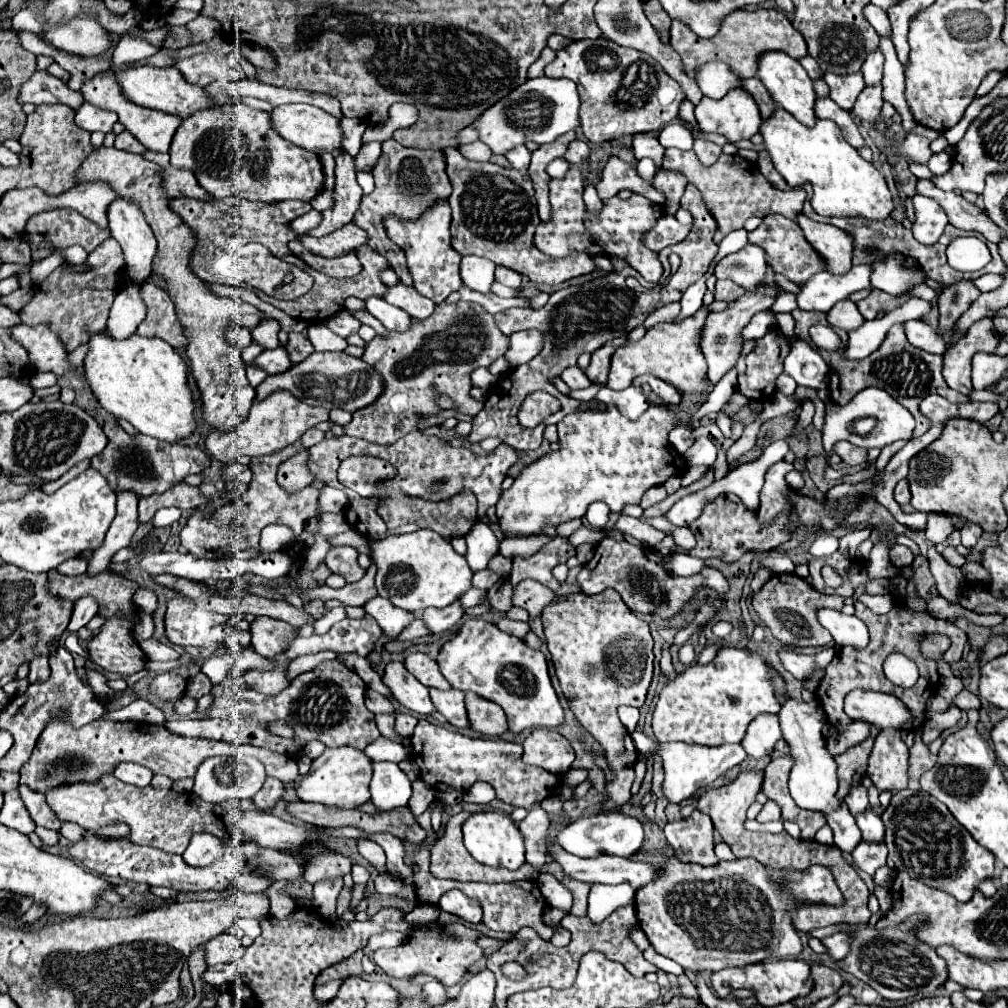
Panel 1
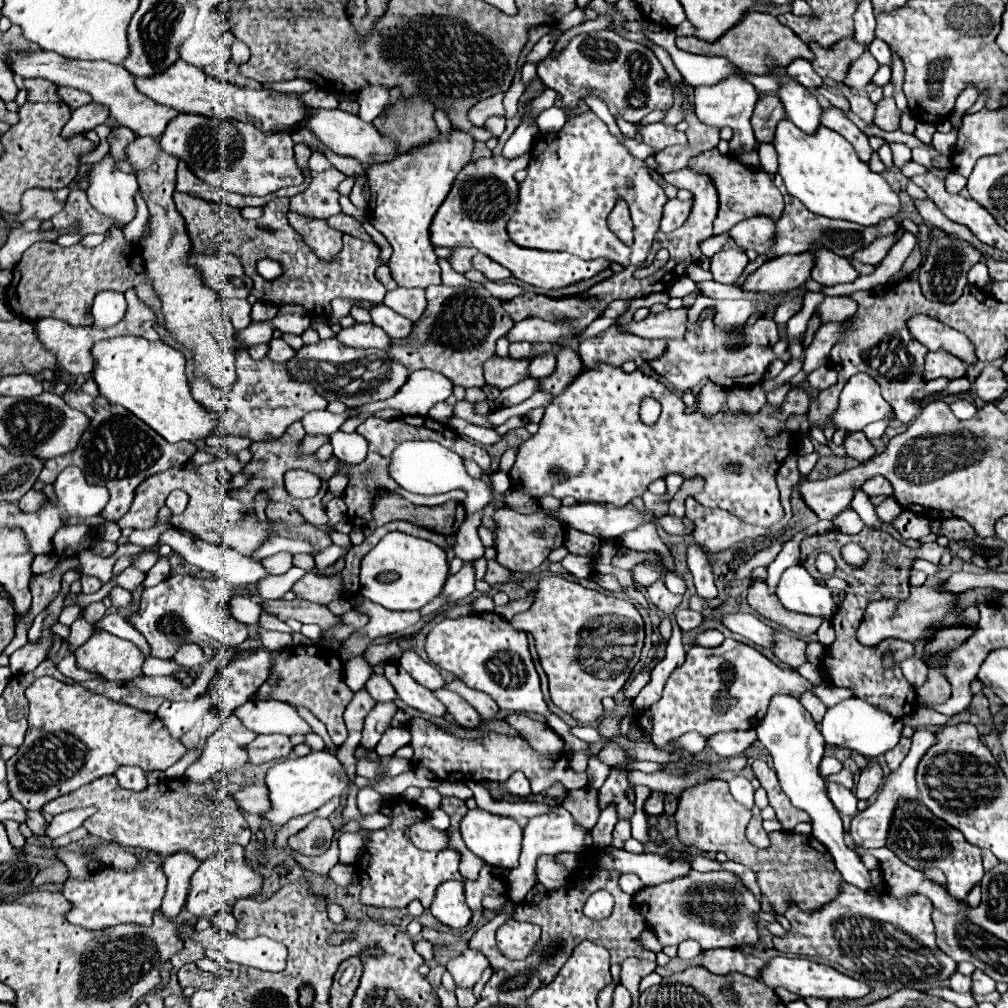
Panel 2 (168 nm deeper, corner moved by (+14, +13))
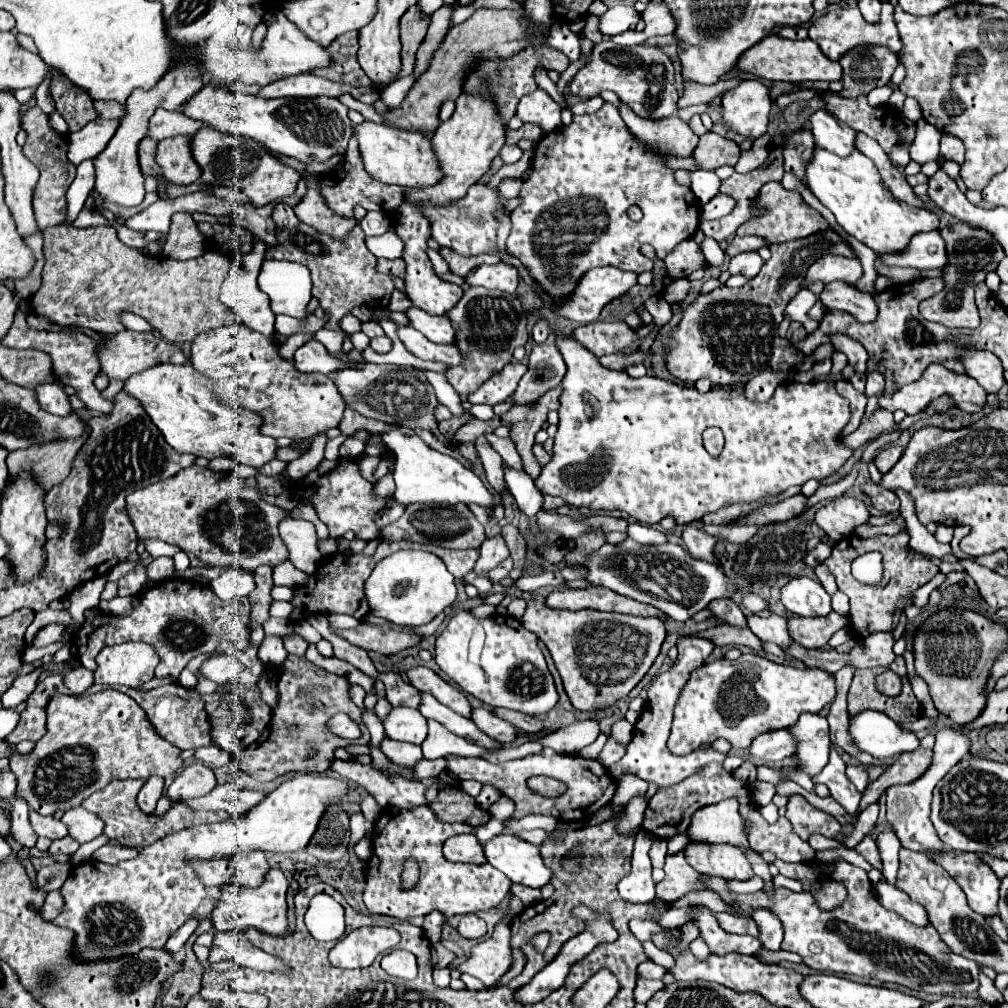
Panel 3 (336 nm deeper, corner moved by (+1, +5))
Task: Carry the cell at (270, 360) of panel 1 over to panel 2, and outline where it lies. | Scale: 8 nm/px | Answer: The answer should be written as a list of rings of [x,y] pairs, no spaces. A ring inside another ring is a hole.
[[[272,340],[270,342],[270,352],[268,352],[270,360],[288,362],[292,358],[292,354],[296,354],[296,350],[292,350],[284,340]]]

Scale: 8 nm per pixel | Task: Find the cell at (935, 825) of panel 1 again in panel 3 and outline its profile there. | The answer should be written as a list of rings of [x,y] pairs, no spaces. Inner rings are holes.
[[[929,850],[927,856],[943,866],[955,882],[963,888],[969,906],[983,914],[997,914],[999,900],[999,878],[995,872],[981,860],[979,854],[973,852],[955,852],[955,850]]]

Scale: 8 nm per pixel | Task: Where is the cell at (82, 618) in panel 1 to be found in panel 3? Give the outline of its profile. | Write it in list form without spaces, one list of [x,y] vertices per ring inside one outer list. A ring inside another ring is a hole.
[[[135,568],[133,572],[125,574],[121,580],[119,580],[119,596],[131,596],[131,594],[139,594],[141,588],[145,586],[149,578],[145,576],[145,568]]]

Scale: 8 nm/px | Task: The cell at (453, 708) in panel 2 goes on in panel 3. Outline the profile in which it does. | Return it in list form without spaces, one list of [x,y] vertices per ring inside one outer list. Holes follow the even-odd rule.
[[[475,708],[471,712],[471,720],[477,724],[479,730],[483,730],[489,738],[493,738],[497,742],[511,742],[515,738],[517,728],[511,726],[509,722],[497,718],[493,712],[489,712],[485,708]]]

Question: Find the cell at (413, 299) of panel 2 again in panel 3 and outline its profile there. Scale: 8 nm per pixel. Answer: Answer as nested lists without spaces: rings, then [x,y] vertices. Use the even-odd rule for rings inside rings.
[[[411,306],[405,314],[409,318],[409,324],[415,330],[423,332],[423,336],[427,336],[429,340],[433,340],[437,344],[455,342],[455,332],[453,332],[453,326],[447,316],[433,316],[433,314],[427,314],[415,306]]]

